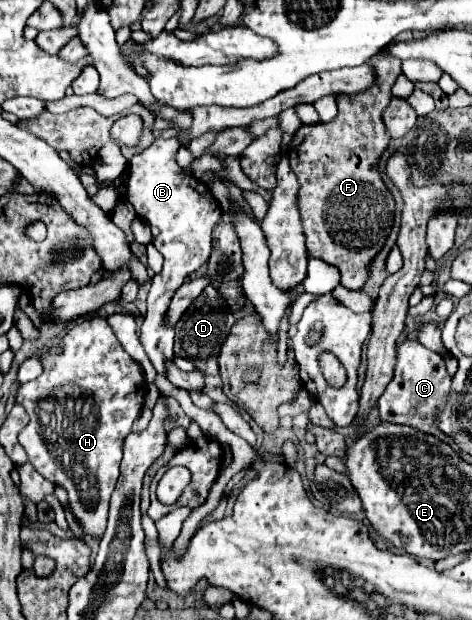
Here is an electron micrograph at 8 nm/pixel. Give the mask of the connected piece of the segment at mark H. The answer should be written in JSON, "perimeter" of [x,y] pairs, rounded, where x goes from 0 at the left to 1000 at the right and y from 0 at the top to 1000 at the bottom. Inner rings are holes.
{"perimeter":[[[201,510],[201,513],[189,513],[189,516],[176,516],[150,529],[142,529],[138,542],[121,545],[117,555],[87,574],[87,584],[91,584],[91,603],[70,613],[70,616],[57,616],[57,619],[44,619],[40,623],[40,632],[36,632],[36,648],[44,648],[61,668],[61,684],[44,694],[40,700],[40,716],[53,723],[57,735],[61,735],[61,745],[74,752],[74,758],[95,768],[100,774],[108,777],[121,777],[129,781],[142,797],[146,797],[146,810],[150,810],[150,819],[163,832],[163,839],[172,842],[172,848],[180,852],[180,858],[189,865],[218,865],[218,852],[227,845],[227,823],[231,823],[231,803],[235,803],[235,794],[244,790],[244,781],[248,781],[248,771],[252,771],[252,745],[256,745],[256,735],[261,735],[261,710],[269,706],[269,700],[278,697],[278,684],[282,677],[294,671],[299,658],[303,658],[303,639],[307,639],[307,606],[303,606],[303,597],[299,590],[261,565],[261,558],[252,555],[252,548],[244,545],[235,526],[227,523],[222,513],[214,510]]]}

